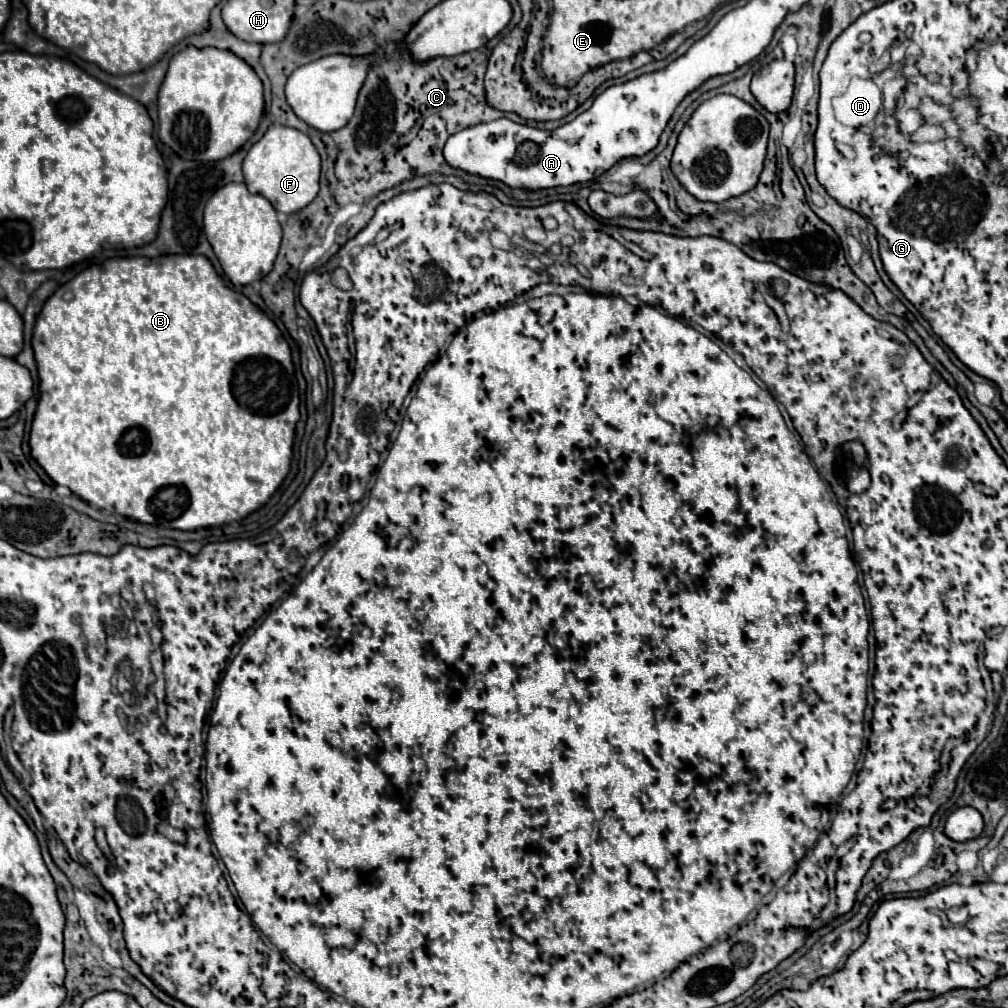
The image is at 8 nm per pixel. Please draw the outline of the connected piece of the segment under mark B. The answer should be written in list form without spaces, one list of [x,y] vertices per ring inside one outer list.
[[[163,255],[153,259],[119,257],[85,269],[45,301],[33,329],[33,351],[41,393],[29,435],[31,455],[57,485],[69,487],[77,497],[99,509],[139,523],[181,531],[217,527],[241,521],[263,507],[291,469],[293,435],[299,421],[301,399],[289,345],[279,327],[243,293],[229,289],[213,269],[211,261],[203,255]]]

